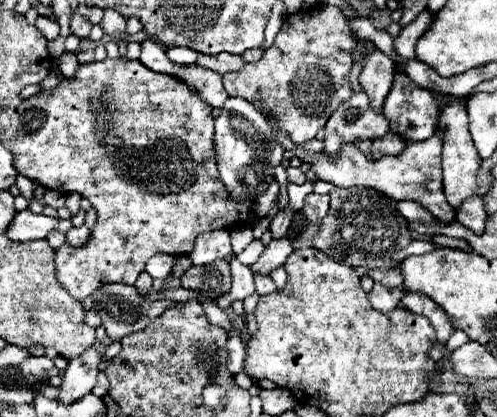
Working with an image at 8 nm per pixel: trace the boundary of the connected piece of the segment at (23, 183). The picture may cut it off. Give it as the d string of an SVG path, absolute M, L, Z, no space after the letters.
M20 175L20 177L16 179L16 185L18 185L18 189L20 189L20 195L26 197L28 203L36 197L36 185L34 185L30 179L26 179L26 177Z

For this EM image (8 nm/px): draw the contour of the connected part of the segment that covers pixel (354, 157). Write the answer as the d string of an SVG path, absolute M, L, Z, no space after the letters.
M266 117L266 121L270 121L270 127L274 129L274 135L278 135L278 141L282 141L284 149L294 151L294 155L298 159L302 159L304 163L312 161L310 169L316 173L318 179L330 181L336 187L346 187L346 189L348 187L370 187L370 189L376 189L376 191L388 195L390 199L396 199L396 201L406 199L406 201L414 201L414 203L422 205L440 223L450 225L456 221L454 209L450 207L450 203L446 201L446 195L442 191L442 167L440 167L442 137L440 137L440 131L436 131L434 137L430 137L428 141L416 141L410 147L406 147L402 153L392 155L392 157L382 157L382 159L372 161L358 149L357 144L349 143L342 147L336 155L336 159L330 159L324 153L304 153L300 149L300 145L290 145L290 139L278 129L274 117Z

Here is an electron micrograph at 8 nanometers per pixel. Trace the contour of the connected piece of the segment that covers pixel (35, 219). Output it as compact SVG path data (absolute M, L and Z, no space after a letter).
M24 209L14 215L14 219L8 225L8 239L12 241L36 241L36 239L46 239L50 229L60 227L64 233L68 233L72 228L70 219L52 219L46 215L34 215L30 209Z

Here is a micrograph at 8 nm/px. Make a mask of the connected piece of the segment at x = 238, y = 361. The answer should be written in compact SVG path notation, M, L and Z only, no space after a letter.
M230 335L230 337L228 337L228 355L230 355L228 369L230 369L232 373L242 371L244 361L246 361L246 345L242 343L240 335Z

